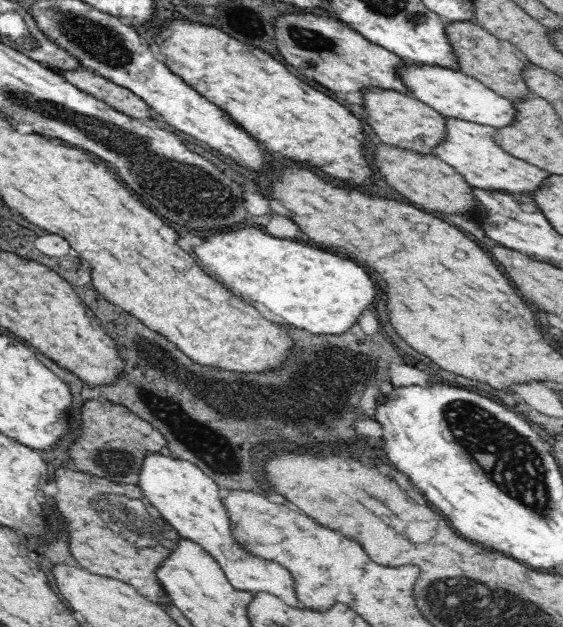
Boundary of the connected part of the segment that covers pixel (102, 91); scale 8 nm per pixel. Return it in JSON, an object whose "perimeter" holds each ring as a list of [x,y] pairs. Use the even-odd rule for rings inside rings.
{"perimeter":[[[80,68],[76,70],[56,70],[66,81],[74,84],[80,91],[93,95],[96,99],[102,100],[116,111],[124,113],[134,118],[152,119],[155,114],[148,107],[148,104],[132,90],[120,87],[112,83],[109,79],[92,72],[91,70]]]}

